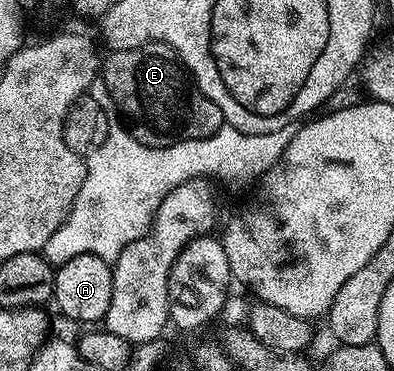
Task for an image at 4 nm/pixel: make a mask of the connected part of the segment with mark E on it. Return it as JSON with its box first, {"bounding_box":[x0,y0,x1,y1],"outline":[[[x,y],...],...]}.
{"bounding_box":[101,42,224,146],"outline":[[[146,42],[144,46],[108,53],[101,66],[101,79],[108,86],[116,107],[127,113],[131,134],[143,145],[171,146],[181,141],[201,140],[213,136],[224,123],[221,108],[199,91],[174,48],[163,42]]]}

